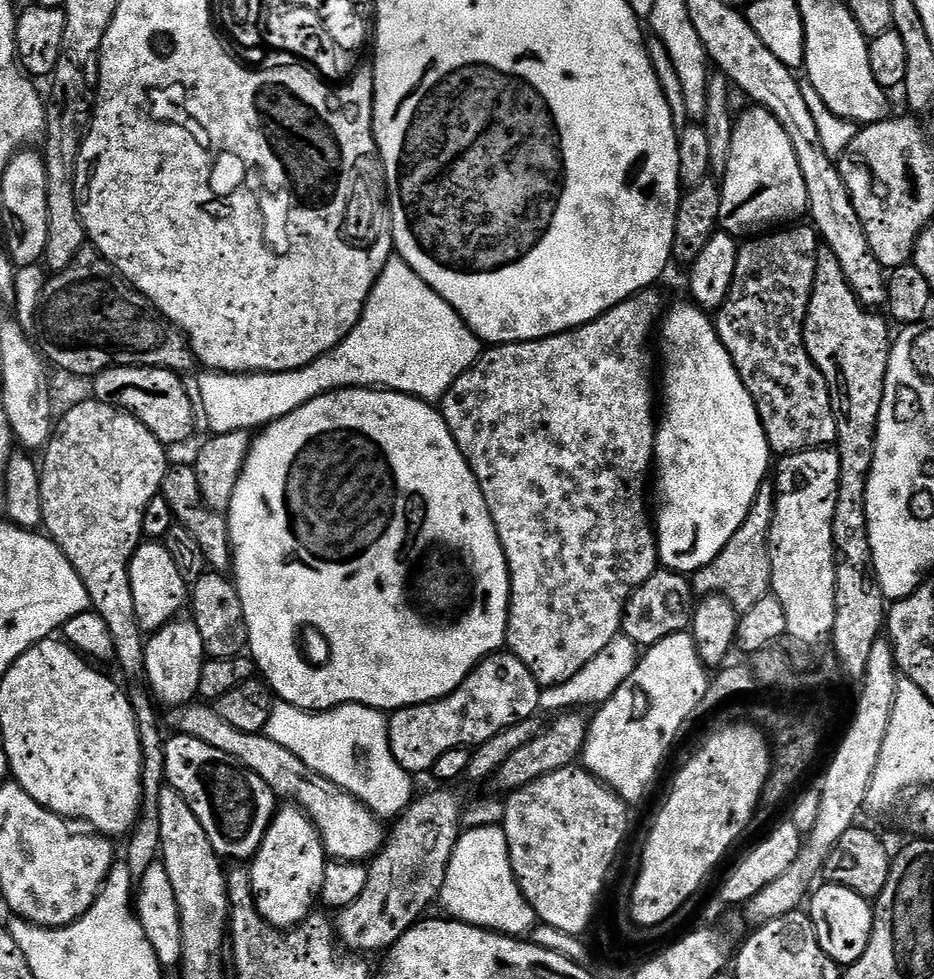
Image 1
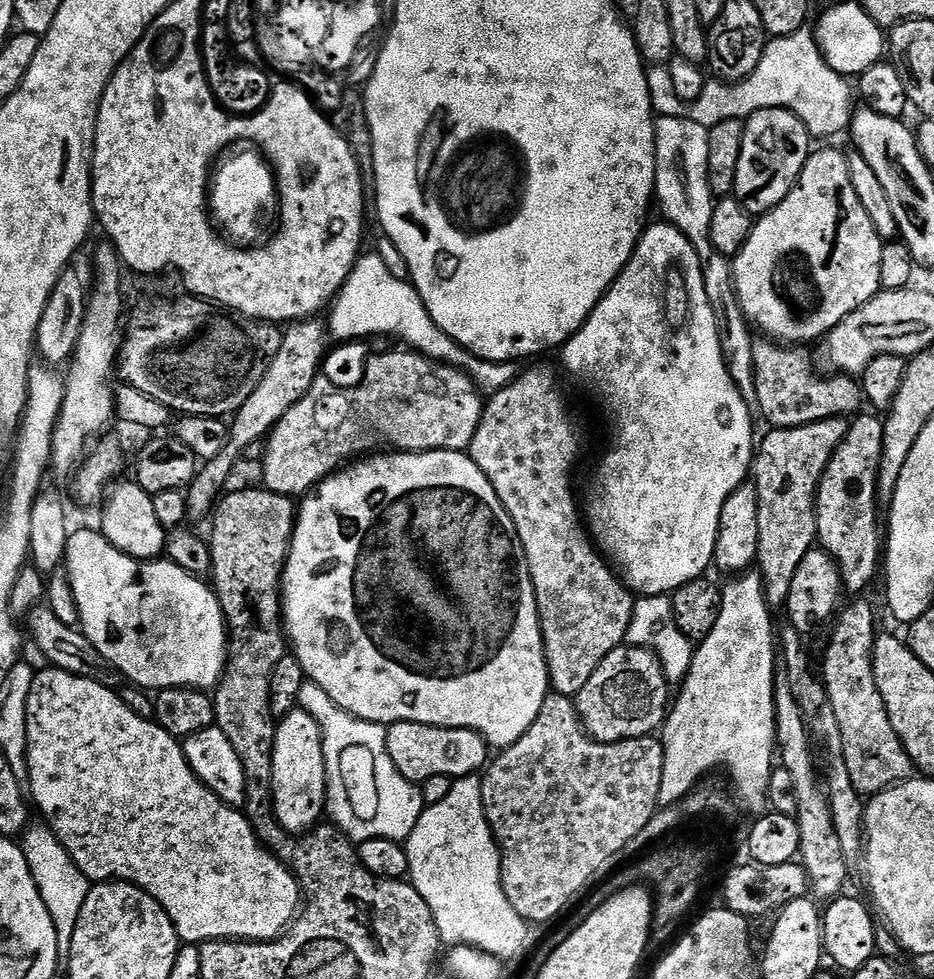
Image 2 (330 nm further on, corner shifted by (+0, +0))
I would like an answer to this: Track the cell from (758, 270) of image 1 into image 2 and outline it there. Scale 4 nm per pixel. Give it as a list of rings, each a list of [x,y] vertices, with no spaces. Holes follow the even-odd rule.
[[[767,338],[753,343],[756,375],[755,407],[772,428],[797,428],[830,418],[852,418],[865,403],[862,384],[848,374],[819,376],[816,364],[804,346],[781,346]],[[860,408],[860,409],[859,409]]]

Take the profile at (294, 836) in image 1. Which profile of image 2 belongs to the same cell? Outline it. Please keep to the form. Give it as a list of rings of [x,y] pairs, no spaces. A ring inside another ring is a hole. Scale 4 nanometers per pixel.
[[[297,706],[290,714],[279,717],[276,725],[272,759],[272,805],[276,821],[293,834],[310,832],[321,823],[327,799],[328,775],[322,730],[311,714]]]

